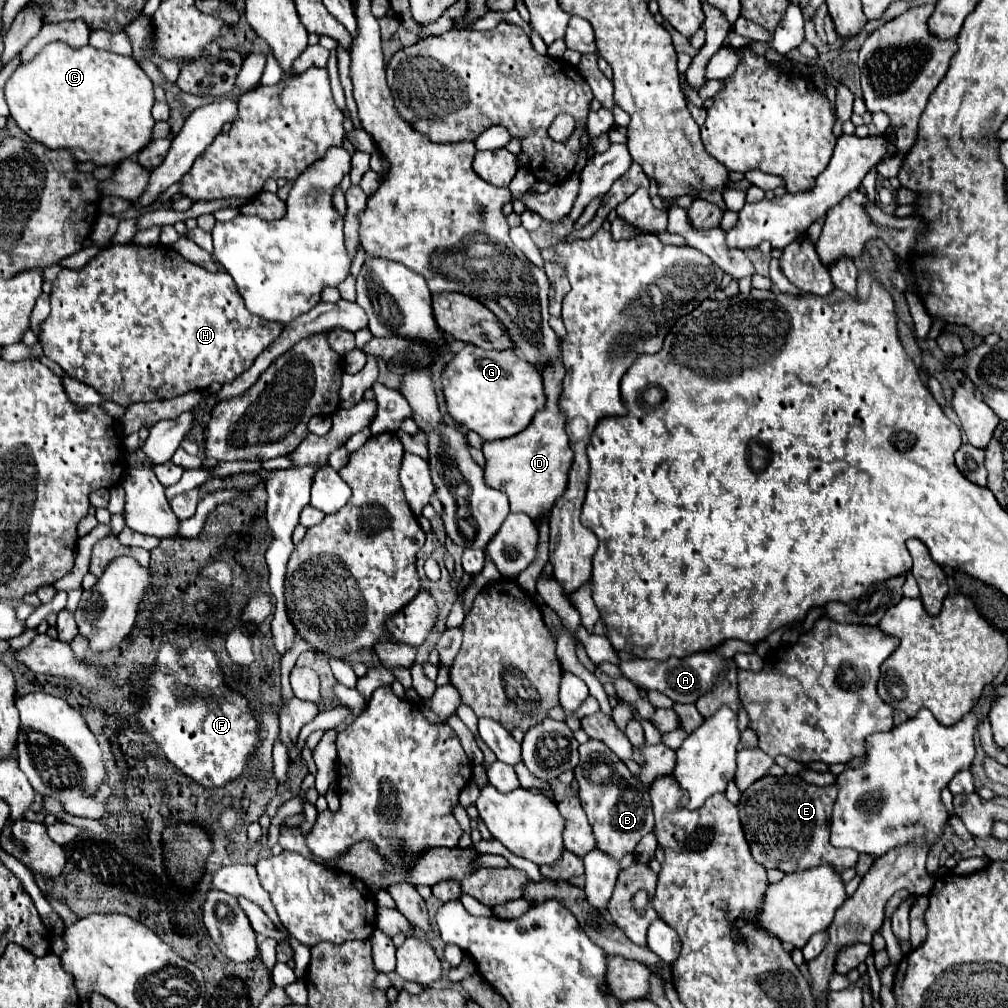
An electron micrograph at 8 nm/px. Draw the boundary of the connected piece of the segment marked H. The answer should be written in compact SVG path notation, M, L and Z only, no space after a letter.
M111 245L103 249L93 261L89 261L83 269L63 269L59 277L53 283L51 289L51 313L41 325L41 335L39 341L43 343L45 355L59 363L61 369L69 375L75 377L77 381L97 389L111 401L127 407L137 401L157 401L157 399L171 399L177 395L183 395L187 391L205 391L211 383L231 383L235 377L239 377L243 371L247 371L257 355L273 343L283 331L281 323L273 323L267 319L261 319L257 315L251 315L243 303L243 297L239 295L231 275L227 271L217 271L209 273L203 267L195 267L187 259L183 259L177 251L163 247L163 245L151 245L151 247L135 247L135 245Z

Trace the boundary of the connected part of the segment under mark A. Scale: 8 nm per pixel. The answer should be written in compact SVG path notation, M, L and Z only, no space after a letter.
M701 651L701 653L687 655L683 659L669 657L667 661L651 661L651 659L635 659L635 661L627 661L627 663L621 661L619 669L621 669L623 677L633 681L635 685L641 685L647 691L651 691L651 689L661 691L667 697L671 697L675 703L695 703L701 695L705 695L715 685L715 679L725 669L725 663L723 663L721 655Z

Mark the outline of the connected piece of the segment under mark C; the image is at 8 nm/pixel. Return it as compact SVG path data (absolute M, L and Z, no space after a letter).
M53 41L31 61L21 63L5 83L5 101L15 123L35 141L49 149L71 149L75 161L95 161L97 165L115 165L133 153L139 153L149 141L155 119L151 117L153 83L141 71L133 57L101 51L91 45L73 49L67 43Z

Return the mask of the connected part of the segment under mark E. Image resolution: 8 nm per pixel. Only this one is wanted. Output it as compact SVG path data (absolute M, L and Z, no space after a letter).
M765 775L757 779L739 799L741 825L755 861L767 869L781 869L783 873L805 871L825 863L833 865L839 873L853 867L859 853L837 849L829 843L829 819L837 793L837 785L815 787L791 775Z

